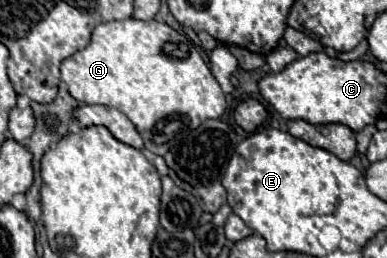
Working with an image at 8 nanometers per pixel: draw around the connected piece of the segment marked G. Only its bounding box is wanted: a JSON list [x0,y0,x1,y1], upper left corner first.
[61,18,227,156]

